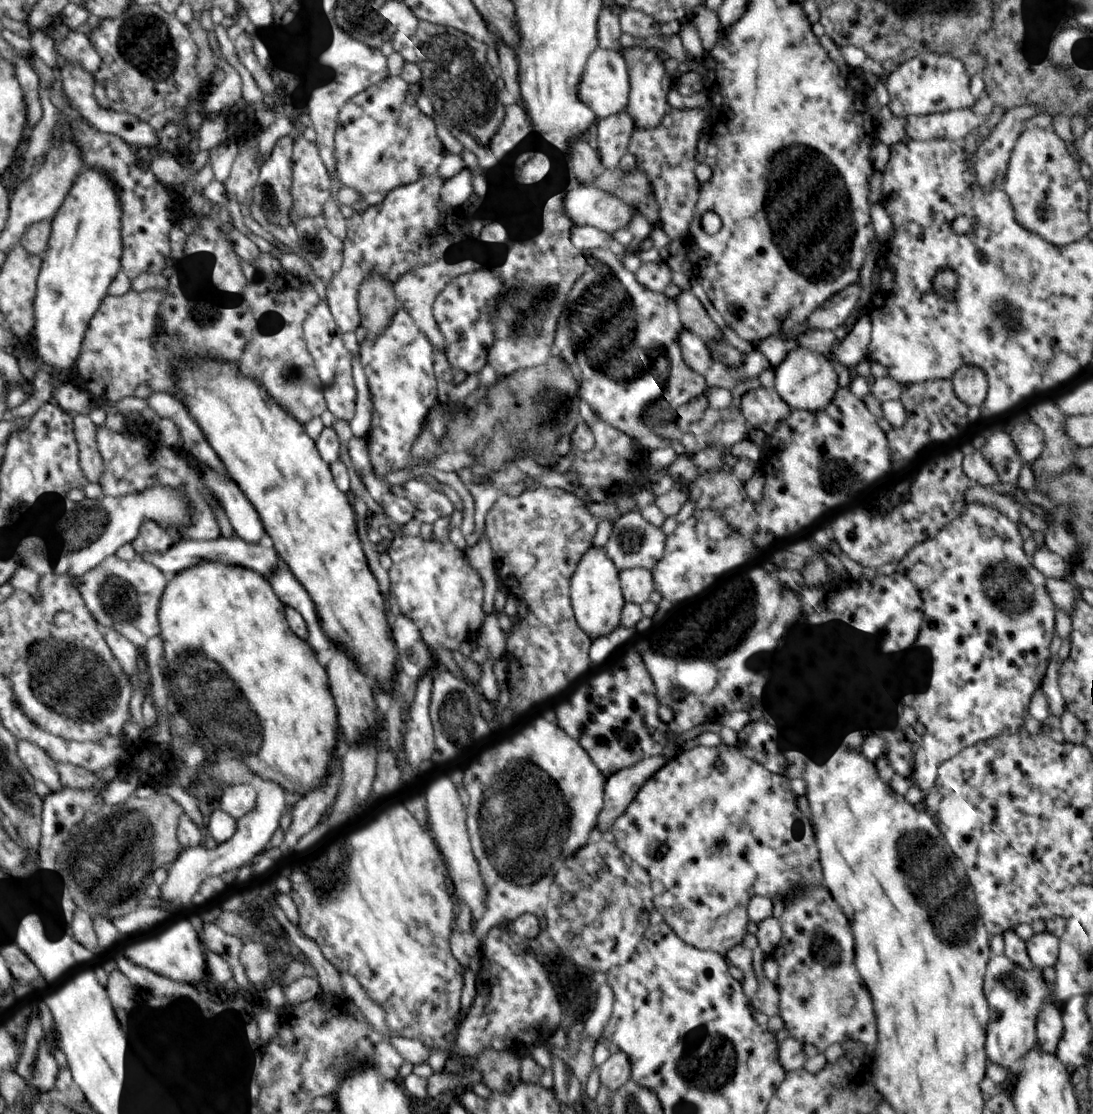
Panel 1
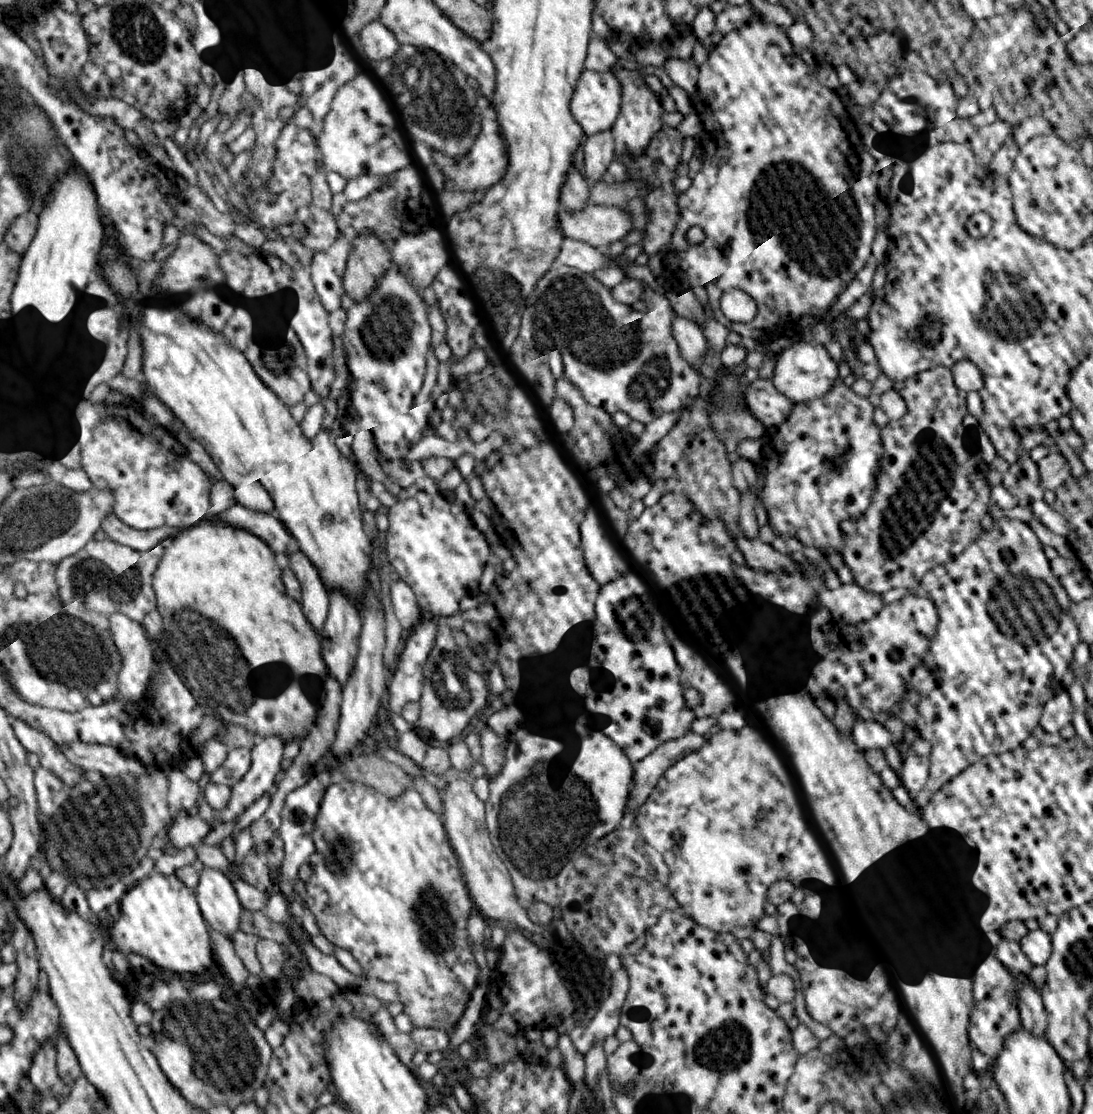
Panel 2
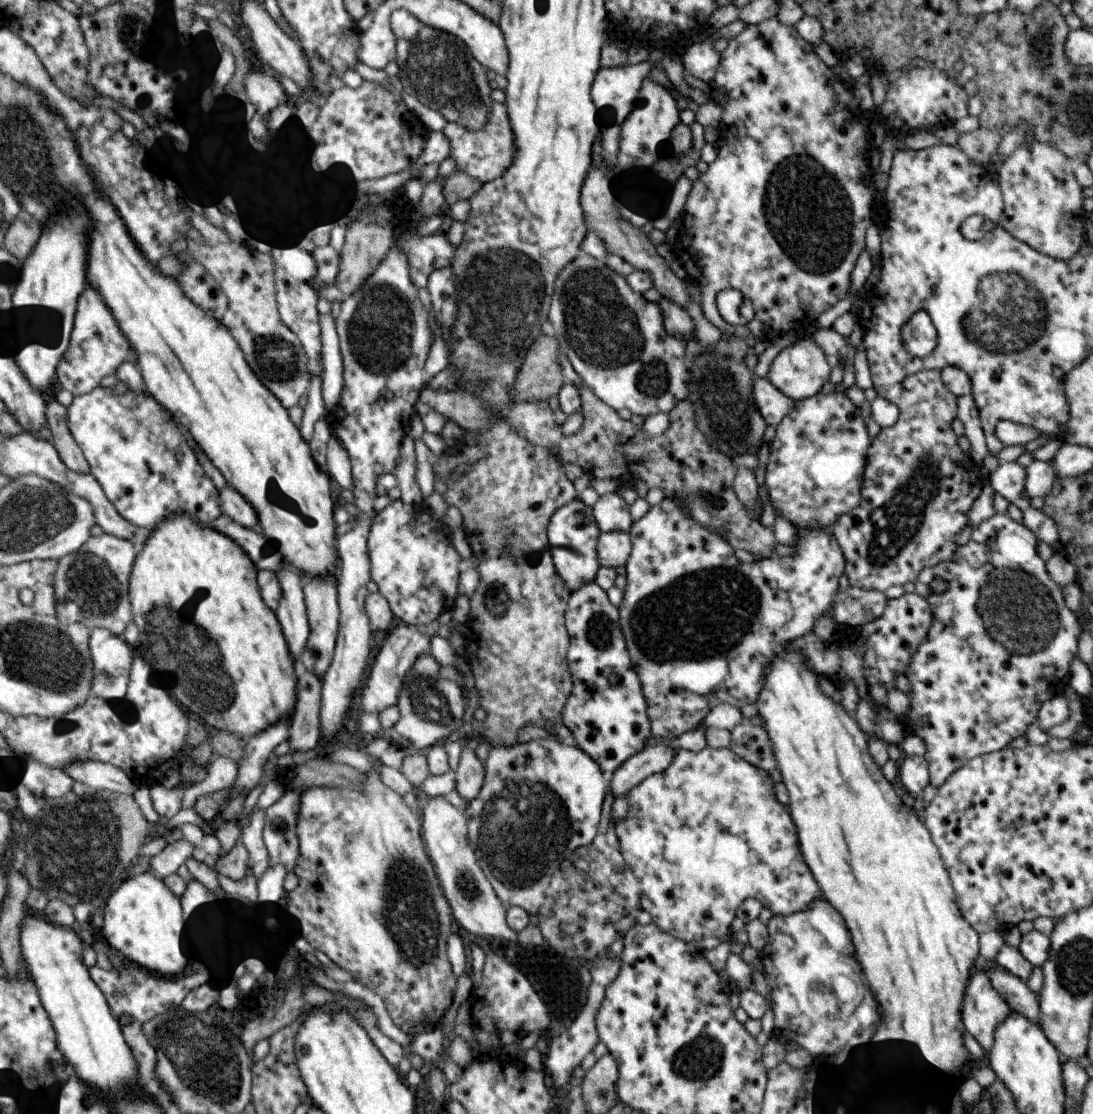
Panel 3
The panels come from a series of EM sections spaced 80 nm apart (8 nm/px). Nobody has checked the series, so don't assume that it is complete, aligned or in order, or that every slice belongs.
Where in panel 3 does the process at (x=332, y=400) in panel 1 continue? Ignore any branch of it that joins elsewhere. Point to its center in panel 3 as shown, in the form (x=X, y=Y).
(x=297, y=299)

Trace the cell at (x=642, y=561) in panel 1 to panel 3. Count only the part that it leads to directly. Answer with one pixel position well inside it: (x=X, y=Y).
(x=612, y=515)

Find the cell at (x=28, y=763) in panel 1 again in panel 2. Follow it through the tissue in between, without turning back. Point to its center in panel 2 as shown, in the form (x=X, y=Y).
(x=52, y=757)

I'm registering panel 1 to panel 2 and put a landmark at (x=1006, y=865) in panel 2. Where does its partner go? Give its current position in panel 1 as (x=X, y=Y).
(x=1010, y=870)

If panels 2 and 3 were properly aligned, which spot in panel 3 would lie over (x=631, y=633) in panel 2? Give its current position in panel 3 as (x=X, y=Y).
(x=601, y=651)

